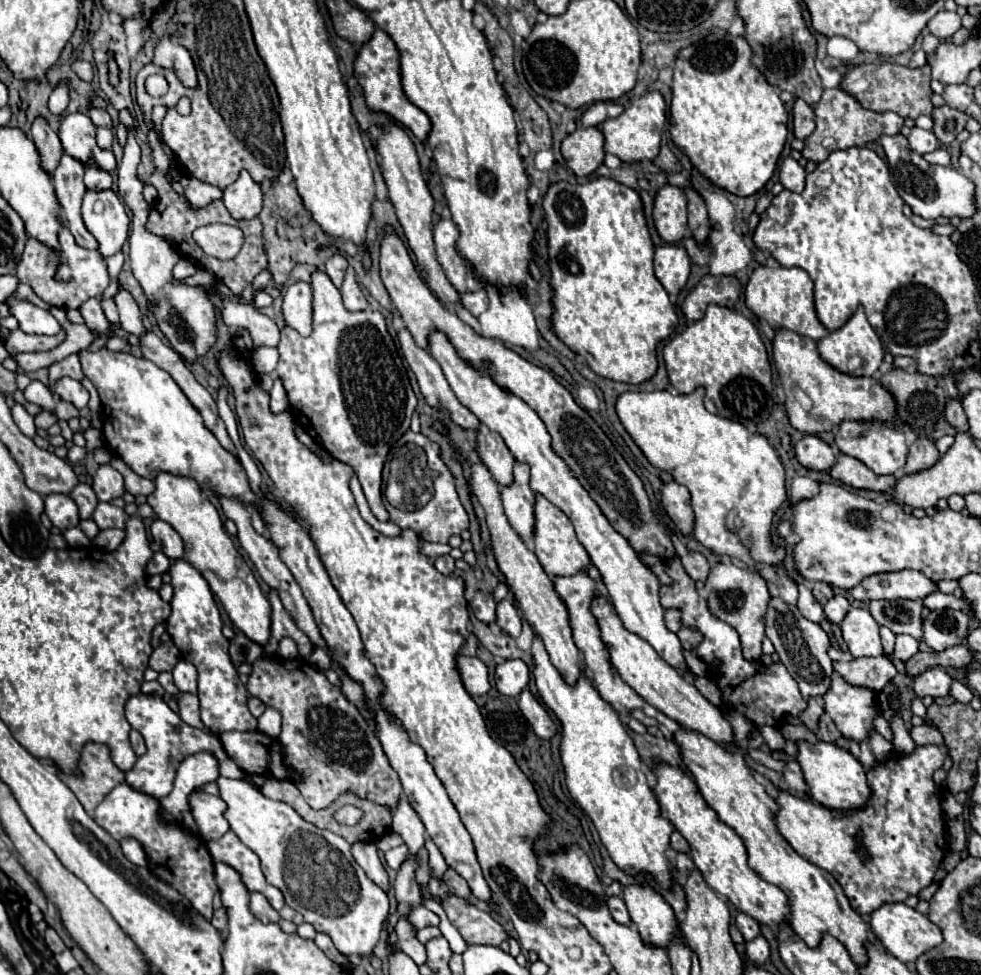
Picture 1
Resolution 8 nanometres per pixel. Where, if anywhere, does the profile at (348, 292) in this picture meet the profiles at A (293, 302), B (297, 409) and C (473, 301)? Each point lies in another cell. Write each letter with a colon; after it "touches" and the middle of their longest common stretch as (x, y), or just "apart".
A: apart
B: touches (346, 307)
C: apart

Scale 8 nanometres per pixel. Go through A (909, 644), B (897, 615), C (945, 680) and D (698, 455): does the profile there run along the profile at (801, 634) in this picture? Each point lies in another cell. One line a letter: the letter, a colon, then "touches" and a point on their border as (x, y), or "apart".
A: apart
B: apart
C: apart
D: touches (785, 601)

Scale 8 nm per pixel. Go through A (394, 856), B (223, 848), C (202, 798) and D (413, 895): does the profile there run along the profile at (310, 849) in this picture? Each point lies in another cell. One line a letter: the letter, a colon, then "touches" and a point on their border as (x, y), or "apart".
A: apart
B: touches (260, 865)
C: touches (225, 811)
D: touches (387, 918)

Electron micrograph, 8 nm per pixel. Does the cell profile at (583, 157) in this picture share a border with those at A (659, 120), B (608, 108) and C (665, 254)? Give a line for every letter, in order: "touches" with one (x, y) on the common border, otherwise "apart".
A: touches (604, 139)
B: touches (588, 126)
C: apart

